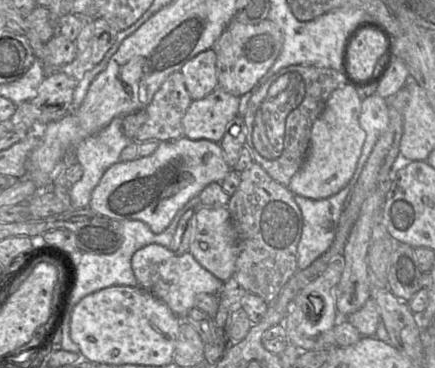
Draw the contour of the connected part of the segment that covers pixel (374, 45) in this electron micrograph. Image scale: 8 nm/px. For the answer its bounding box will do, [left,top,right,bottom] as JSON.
[349,29,384,82]

